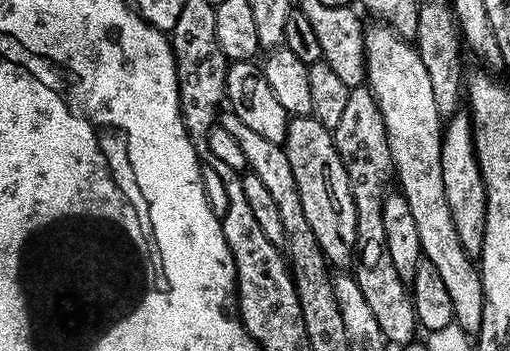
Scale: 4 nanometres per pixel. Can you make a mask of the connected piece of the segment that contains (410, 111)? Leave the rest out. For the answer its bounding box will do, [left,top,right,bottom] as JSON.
[366,23,484,335]

